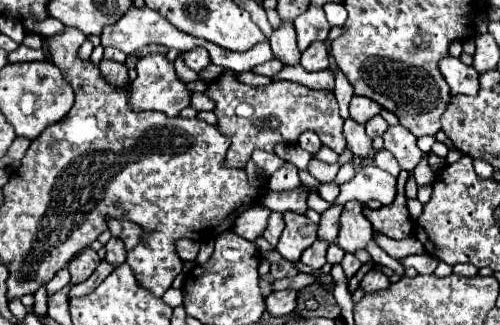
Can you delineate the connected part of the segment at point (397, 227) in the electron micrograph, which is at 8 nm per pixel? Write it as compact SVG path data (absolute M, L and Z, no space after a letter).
M402 183L398 185L396 199L390 205L380 209L370 209L368 205L362 207L364 207L364 215L372 221L374 231L380 231L390 239L408 239L414 235L414 219L406 209L406 195Z

